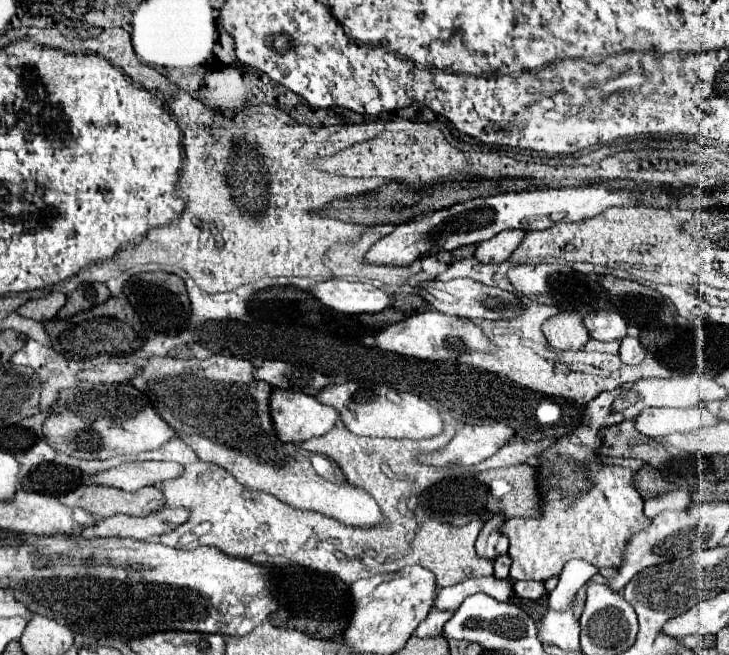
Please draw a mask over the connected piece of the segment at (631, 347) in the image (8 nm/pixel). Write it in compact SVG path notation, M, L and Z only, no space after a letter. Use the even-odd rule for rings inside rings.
M625 337L621 341L621 349L619 349L619 357L625 365L637 365L643 361L645 357L645 347L639 343L639 339L635 337Z

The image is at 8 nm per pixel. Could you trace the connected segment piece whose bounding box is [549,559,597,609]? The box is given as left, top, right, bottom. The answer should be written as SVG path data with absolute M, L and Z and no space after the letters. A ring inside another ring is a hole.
M583 559L567 561L567 565L559 575L559 585L549 593L549 605L553 605L555 609L565 607L569 597L573 597L595 573L597 573L597 567L593 567Z

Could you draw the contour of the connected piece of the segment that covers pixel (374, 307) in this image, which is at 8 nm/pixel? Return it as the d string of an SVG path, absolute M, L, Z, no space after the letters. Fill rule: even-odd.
M329 279L325 283L315 285L313 295L317 295L323 305L349 315L379 313L393 305L391 295L387 295L383 289L375 287L369 281L351 283L343 279Z

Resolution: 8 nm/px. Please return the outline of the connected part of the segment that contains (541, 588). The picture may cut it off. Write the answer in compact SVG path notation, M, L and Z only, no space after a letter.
M517 581L513 583L513 589L519 597L523 599L531 599L531 601L537 601L541 597L547 597L547 589L543 583L535 583L535 581Z

